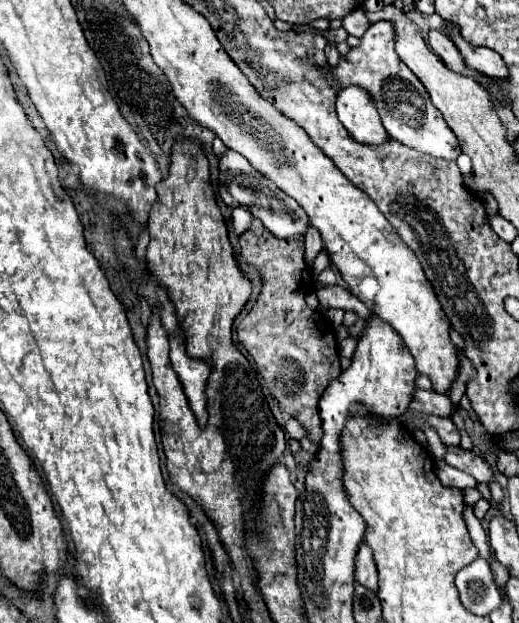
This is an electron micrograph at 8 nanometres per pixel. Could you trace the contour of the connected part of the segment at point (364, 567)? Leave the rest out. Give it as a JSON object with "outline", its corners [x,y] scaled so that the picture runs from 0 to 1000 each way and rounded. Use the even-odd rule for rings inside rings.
{"outline":[[[707,873],[692,876],[688,896],[684,896],[684,934],[703,941],[707,947],[726,950],[726,912]]]}

